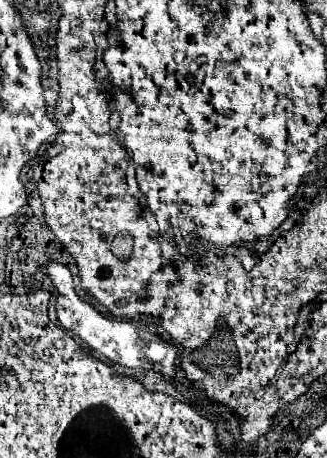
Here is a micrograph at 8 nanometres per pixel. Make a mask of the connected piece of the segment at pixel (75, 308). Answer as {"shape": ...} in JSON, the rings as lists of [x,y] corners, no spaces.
{"shape":[[[47,261],[47,275],[51,277],[53,287],[57,289],[57,319],[69,333],[81,337],[91,349],[103,353],[111,363],[119,363],[129,369],[151,369],[153,367],[155,371],[161,371],[165,375],[175,373],[177,349],[173,345],[161,341],[157,335],[151,335],[145,329],[135,327],[133,323],[107,319],[103,313],[99,313],[93,305],[89,305],[75,293],[73,277],[65,265]]]}

